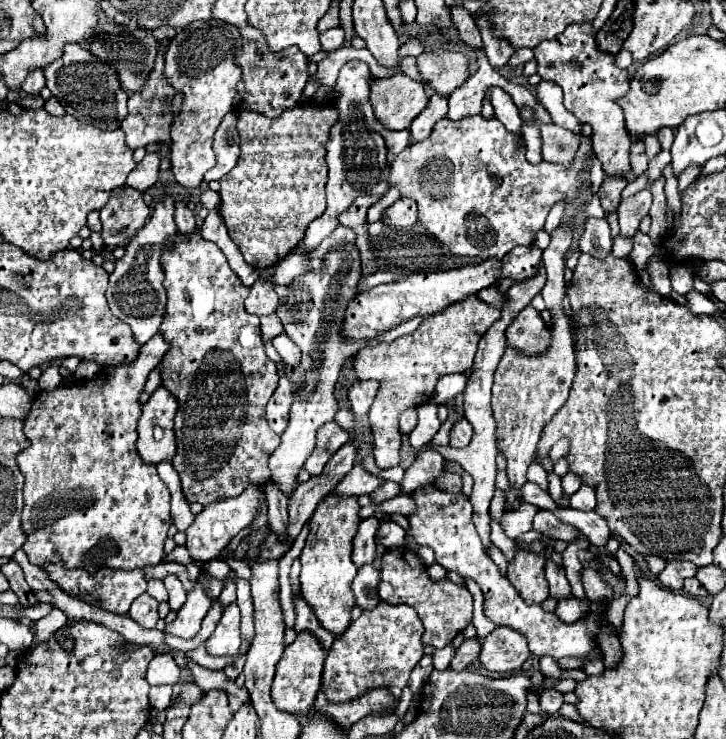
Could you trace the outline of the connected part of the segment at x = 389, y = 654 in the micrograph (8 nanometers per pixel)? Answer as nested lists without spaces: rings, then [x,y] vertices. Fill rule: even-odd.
[[[380,601],[376,609],[364,611],[350,623],[346,633],[334,641],[326,655],[322,671],[322,691],[326,699],[332,703],[346,703],[354,701],[366,691],[388,687],[398,703],[402,689],[408,685],[412,669],[424,657],[424,645],[420,641],[422,631],[422,621],[412,607],[392,607]]]

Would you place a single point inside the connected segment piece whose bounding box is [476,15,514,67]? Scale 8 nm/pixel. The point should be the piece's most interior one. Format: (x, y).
(498, 52)

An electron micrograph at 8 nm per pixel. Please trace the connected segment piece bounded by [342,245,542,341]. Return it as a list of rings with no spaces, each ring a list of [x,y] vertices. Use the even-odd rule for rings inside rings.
[[[536,245],[516,247],[504,259],[488,259],[488,261],[480,261],[480,263],[466,265],[460,269],[450,269],[450,271],[412,273],[394,283],[372,287],[350,301],[350,309],[346,309],[346,319],[342,325],[342,335],[346,335],[346,339],[350,339],[350,341],[374,339],[374,337],[382,335],[384,331],[390,331],[390,329],[398,327],[400,323],[414,319],[418,315],[428,317],[428,315],[440,313],[448,305],[462,301],[468,295],[474,295],[482,289],[494,287],[502,279],[510,279],[512,283],[526,281],[526,279],[538,275],[540,259],[542,259],[542,249],[538,249]]]

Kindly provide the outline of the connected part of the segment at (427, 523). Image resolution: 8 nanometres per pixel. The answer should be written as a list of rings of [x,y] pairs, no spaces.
[[[426,483],[424,487],[418,487],[412,495],[414,503],[416,503],[416,511],[408,515],[408,531],[406,531],[406,537],[408,539],[414,539],[418,545],[428,545],[432,551],[434,551],[434,557],[436,561],[448,569],[448,571],[458,571],[464,579],[466,577],[472,577],[480,587],[482,587],[482,593],[484,593],[484,613],[488,619],[492,619],[496,625],[506,625],[506,627],[512,627],[516,629],[518,633],[522,633],[526,639],[528,639],[528,647],[534,655],[552,655],[554,659],[562,659],[562,657],[586,657],[592,649],[594,649],[594,637],[598,633],[598,615],[596,613],[590,613],[586,619],[580,619],[572,625],[560,621],[554,613],[546,613],[540,605],[526,605],[520,595],[516,593],[516,589],[510,585],[508,579],[504,579],[496,567],[496,563],[484,553],[484,547],[482,547],[482,541],[478,539],[478,533],[474,529],[474,523],[472,523],[472,503],[466,495],[450,495],[450,493],[444,493],[440,491],[434,483]]]

